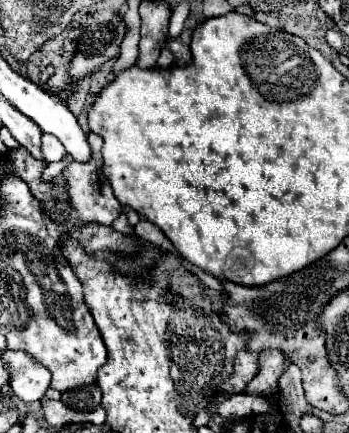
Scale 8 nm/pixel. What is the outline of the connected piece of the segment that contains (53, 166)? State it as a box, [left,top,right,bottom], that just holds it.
[42,154,73,182]

